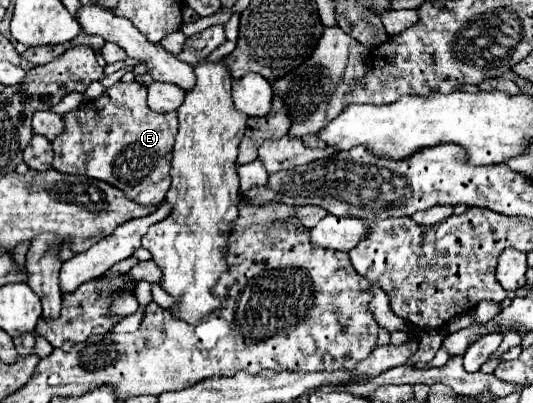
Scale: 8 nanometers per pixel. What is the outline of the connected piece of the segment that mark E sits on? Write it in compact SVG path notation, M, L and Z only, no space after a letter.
M114 83L108 87L98 99L88 101L84 107L68 111L62 115L64 131L52 141L54 163L52 167L60 173L70 175L86 175L92 179L106 181L118 189L122 189L130 199L140 205L158 205L164 201L164 195L170 187L170 159L172 145L178 133L178 115L172 113L154 113L146 105L146 87L140 83Z

